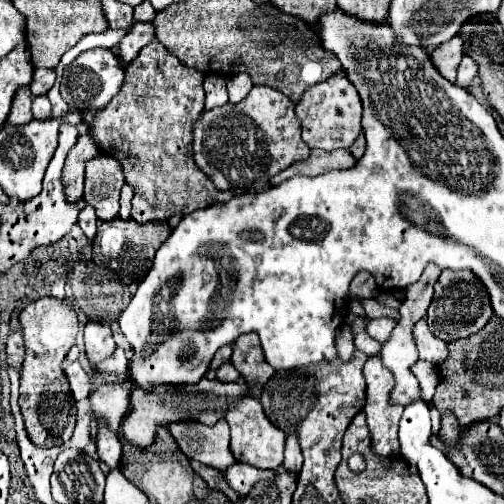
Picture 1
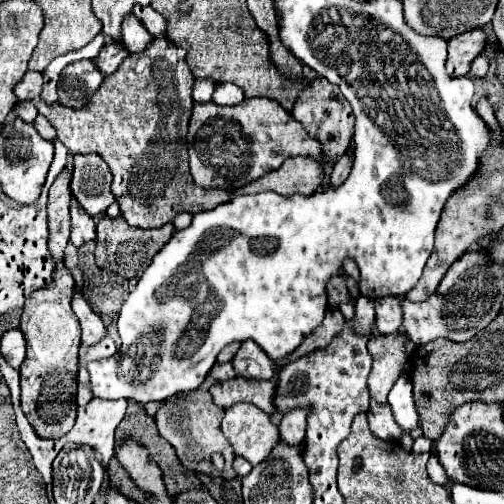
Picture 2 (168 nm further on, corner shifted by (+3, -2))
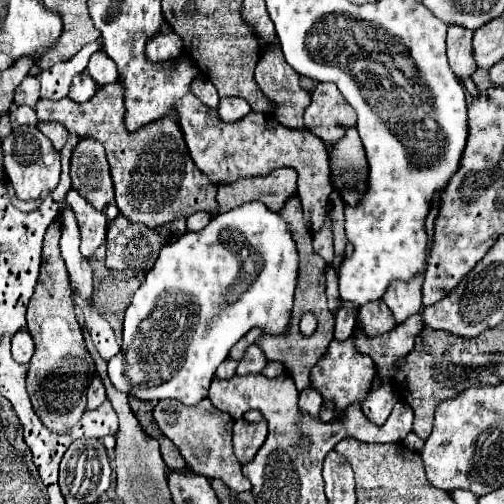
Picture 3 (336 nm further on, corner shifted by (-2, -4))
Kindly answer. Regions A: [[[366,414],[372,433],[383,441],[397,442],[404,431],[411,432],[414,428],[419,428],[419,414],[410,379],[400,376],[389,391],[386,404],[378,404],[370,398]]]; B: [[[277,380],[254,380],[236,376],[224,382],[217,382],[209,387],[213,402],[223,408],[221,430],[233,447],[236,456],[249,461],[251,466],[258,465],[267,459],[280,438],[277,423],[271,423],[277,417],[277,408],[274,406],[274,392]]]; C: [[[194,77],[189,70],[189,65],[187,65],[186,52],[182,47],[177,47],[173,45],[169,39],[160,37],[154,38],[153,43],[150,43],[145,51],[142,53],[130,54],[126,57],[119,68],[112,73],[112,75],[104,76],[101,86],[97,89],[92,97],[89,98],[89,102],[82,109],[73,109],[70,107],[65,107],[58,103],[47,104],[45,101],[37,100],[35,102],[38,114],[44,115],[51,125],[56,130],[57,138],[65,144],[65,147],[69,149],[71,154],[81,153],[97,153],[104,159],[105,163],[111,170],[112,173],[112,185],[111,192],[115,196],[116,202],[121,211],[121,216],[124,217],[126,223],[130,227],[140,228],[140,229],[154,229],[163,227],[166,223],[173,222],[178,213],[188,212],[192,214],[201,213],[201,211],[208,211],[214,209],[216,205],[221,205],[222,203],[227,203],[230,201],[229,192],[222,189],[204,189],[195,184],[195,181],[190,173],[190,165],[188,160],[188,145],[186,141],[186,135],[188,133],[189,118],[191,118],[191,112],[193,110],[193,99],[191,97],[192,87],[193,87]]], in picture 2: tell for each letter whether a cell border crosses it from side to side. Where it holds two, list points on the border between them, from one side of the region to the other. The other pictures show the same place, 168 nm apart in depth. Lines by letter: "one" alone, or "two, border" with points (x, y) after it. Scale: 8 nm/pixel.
A: two, border (388, 401), (393, 418), (404, 430)
B: two, border (223, 409), (236, 402), (251, 402), (273, 417)
C: one

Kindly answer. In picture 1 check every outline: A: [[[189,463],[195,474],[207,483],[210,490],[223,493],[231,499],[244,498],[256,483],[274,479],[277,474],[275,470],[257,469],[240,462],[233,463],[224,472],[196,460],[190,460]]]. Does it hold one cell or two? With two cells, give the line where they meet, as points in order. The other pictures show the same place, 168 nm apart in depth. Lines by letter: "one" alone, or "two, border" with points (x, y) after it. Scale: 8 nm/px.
A: two, border (223, 472), (226, 483), (237, 496)

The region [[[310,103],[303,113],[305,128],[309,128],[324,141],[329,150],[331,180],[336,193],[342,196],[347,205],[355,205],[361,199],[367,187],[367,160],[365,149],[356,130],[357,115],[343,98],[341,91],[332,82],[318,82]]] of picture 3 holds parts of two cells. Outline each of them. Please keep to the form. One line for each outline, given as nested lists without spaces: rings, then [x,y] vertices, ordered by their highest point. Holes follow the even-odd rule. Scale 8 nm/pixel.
[[[318,82],[317,85],[311,95],[310,103],[304,110],[303,120],[305,128],[309,128],[310,131],[314,132],[329,148],[338,143],[338,141],[341,141],[347,130],[356,126],[357,115],[354,108],[343,98],[341,91],[338,90],[335,83]]]
[[[355,127],[344,138],[328,148],[331,180],[336,193],[347,205],[355,205],[367,187],[367,160],[360,135]]]

